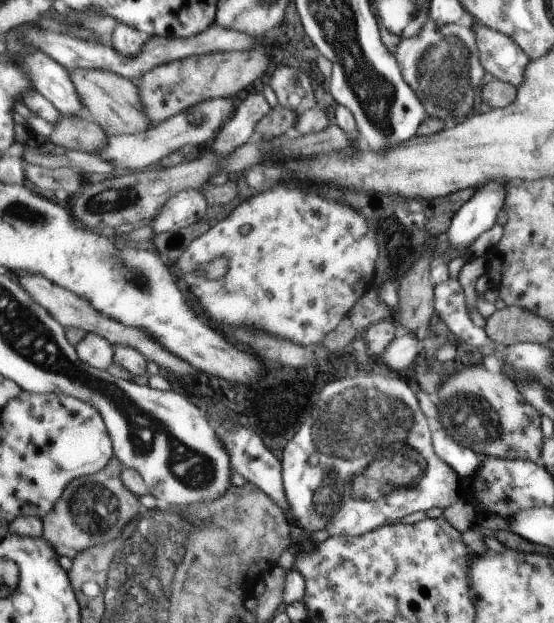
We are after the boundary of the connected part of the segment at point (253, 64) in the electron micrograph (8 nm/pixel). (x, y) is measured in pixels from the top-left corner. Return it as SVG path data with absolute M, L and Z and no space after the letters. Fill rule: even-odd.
M255 47L251 51L212 52L199 56L190 56L177 61L169 61L149 69L135 83L139 101L143 105L143 115L157 123L177 115L179 111L199 104L199 101L231 97L245 89L255 87L258 78L265 73L269 65L269 52L266 48Z

